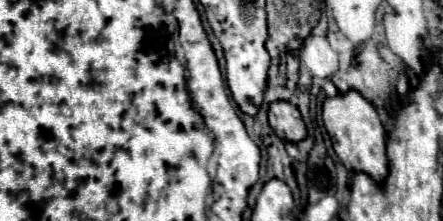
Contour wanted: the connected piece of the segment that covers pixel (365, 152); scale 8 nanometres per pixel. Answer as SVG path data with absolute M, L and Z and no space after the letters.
M346 91L324 101L322 119L332 139L338 159L348 171L366 171L372 179L382 181L386 177L386 129L374 109L374 105L358 91Z

